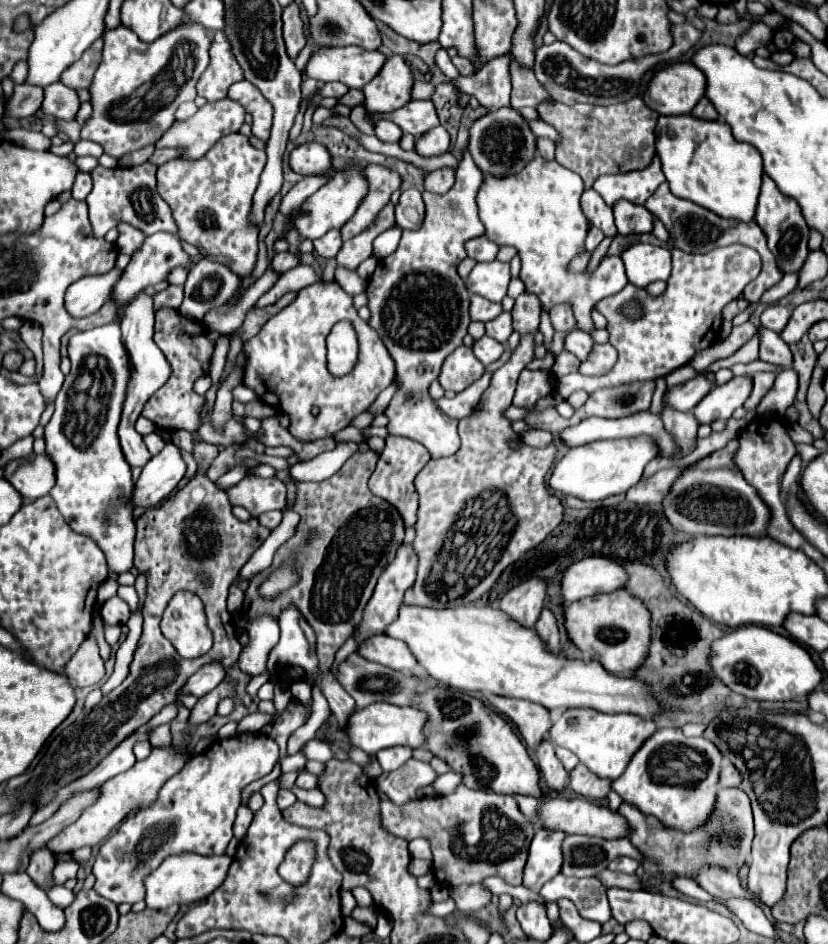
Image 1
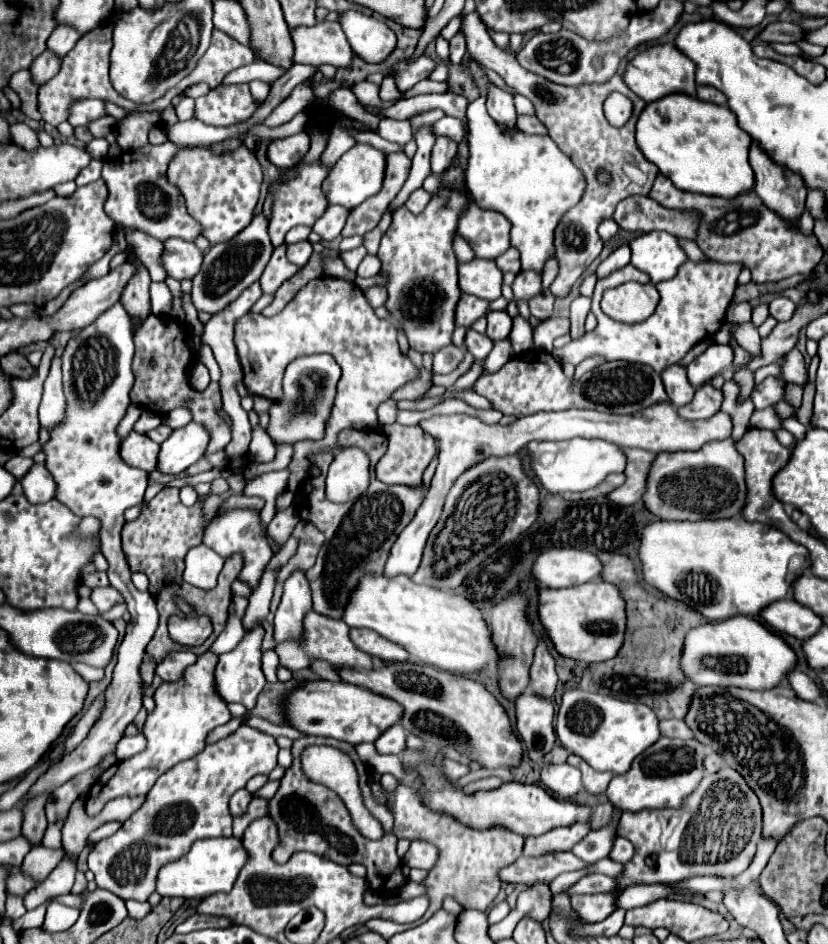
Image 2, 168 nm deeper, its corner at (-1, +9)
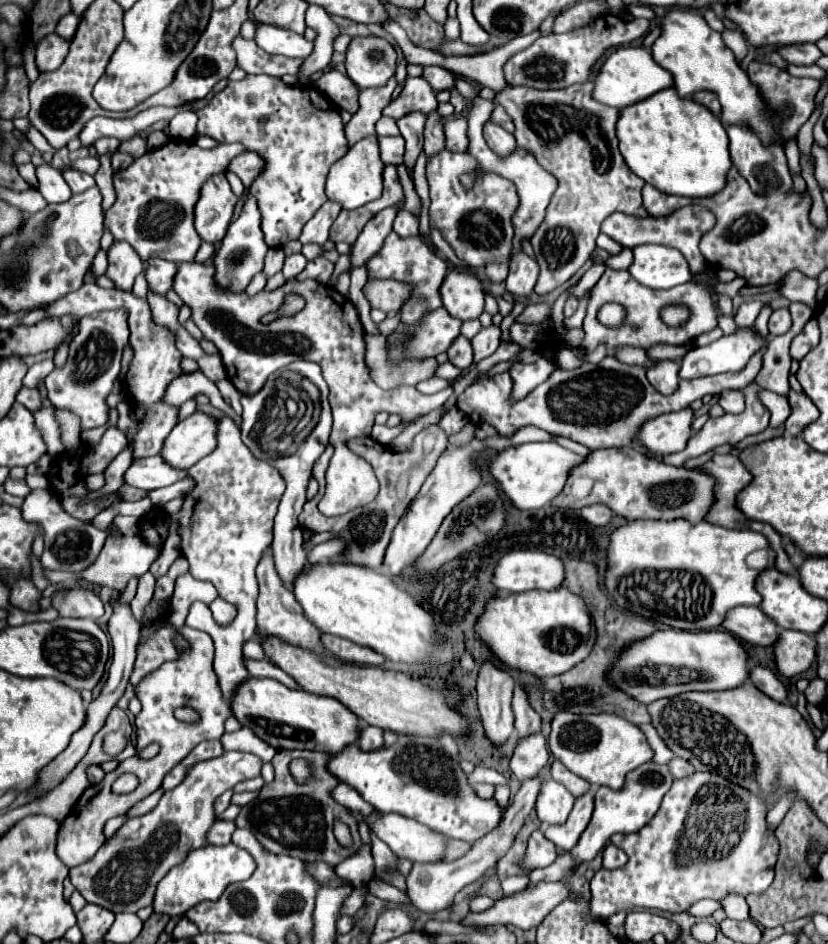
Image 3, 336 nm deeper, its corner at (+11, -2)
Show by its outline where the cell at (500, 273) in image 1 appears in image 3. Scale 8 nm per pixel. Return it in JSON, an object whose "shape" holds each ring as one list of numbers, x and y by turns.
{"shape":[[452,269,446,275,444,283,440,285,440,297,444,309,460,321,478,319,484,311,482,285,474,275,464,271]]}

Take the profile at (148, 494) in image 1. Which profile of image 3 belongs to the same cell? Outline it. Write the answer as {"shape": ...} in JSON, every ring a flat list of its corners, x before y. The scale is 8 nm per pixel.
{"shape":[[194,411,190,417,178,421,170,431,162,457,176,469,190,469,198,459,216,449,218,423,218,417,204,411]]}

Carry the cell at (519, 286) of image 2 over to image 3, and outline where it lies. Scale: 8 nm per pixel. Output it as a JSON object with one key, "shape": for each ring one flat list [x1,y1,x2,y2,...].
{"shape":[[524,251,510,259,510,271,506,277,506,289,512,295,530,295,538,279,538,263]]}

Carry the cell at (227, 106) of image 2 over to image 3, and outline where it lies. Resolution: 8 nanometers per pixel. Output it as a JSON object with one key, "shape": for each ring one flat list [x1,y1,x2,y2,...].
{"shape":[[246,75,242,81,230,81,224,91,198,111,198,133,208,135,218,143,242,143,246,151,258,153,266,161,262,173,250,185,250,193,258,199,264,241,268,247,282,247,300,237,302,227,312,219,324,199,328,199,324,183,330,165,348,151,340,109,334,103,328,103,312,85,286,85,280,77,268,75]]}

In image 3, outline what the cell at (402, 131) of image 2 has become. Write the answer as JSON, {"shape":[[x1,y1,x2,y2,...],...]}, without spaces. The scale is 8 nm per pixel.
{"shape":[[380,137,380,155,384,163,402,165,404,161,404,139,402,137]]}

